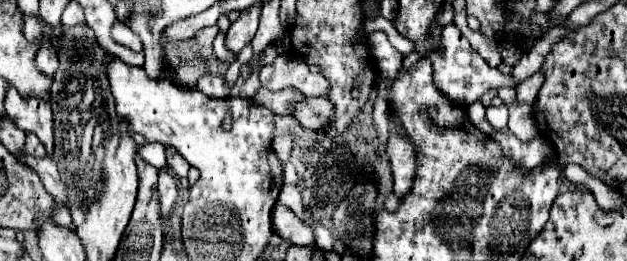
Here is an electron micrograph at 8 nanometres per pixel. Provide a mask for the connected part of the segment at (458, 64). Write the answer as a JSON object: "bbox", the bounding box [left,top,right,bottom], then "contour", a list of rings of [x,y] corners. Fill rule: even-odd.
{"bbox":[432,24,518,104],"contour":[[[448,24],[442,28],[442,36],[440,42],[442,44],[442,52],[434,52],[432,56],[432,68],[434,68],[434,82],[436,86],[452,100],[458,100],[458,104],[472,104],[474,100],[480,100],[480,96],[484,92],[488,92],[490,88],[516,88],[518,82],[514,80],[512,74],[502,74],[496,68],[490,68],[480,56],[478,52],[472,50],[472,46],[468,44],[468,40],[460,34],[460,30],[454,24]]]}

